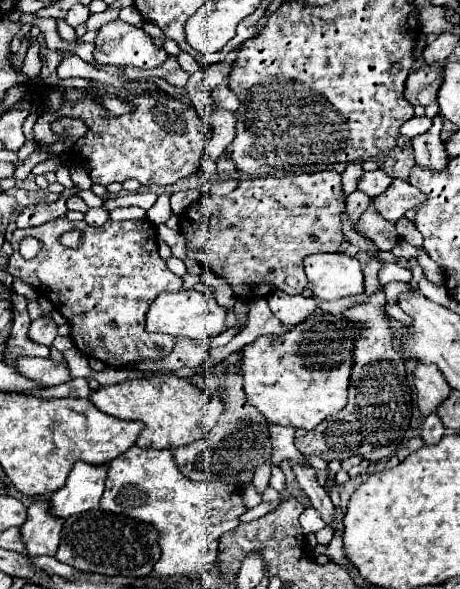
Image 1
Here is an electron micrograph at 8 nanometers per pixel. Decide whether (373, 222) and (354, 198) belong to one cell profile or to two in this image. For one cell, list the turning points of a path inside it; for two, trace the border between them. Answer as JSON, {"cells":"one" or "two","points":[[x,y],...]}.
{"cells":"two","points":[[355,229],[357,226],[357,221],[362,217],[362,214],[370,206]]}

